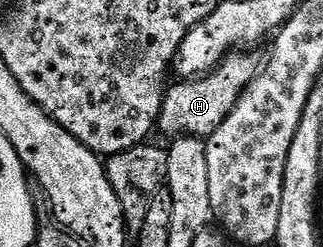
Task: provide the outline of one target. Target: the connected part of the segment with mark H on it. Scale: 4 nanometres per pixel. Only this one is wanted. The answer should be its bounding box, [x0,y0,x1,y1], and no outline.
[159,49,268,137]

